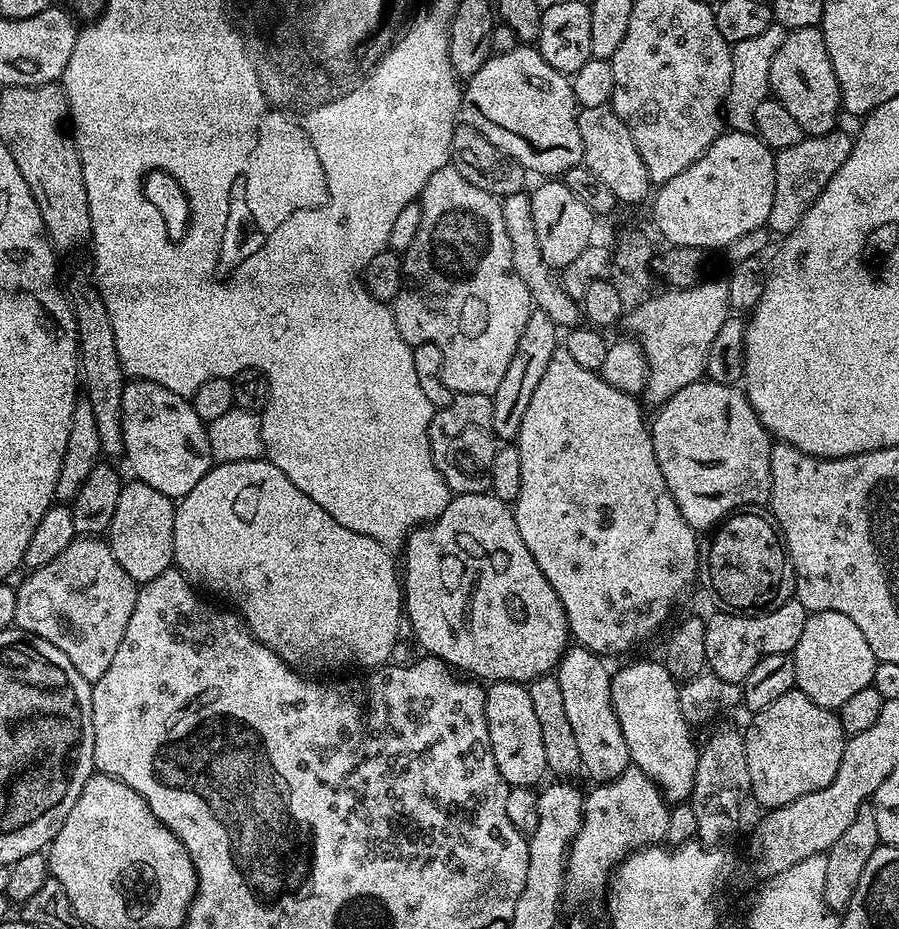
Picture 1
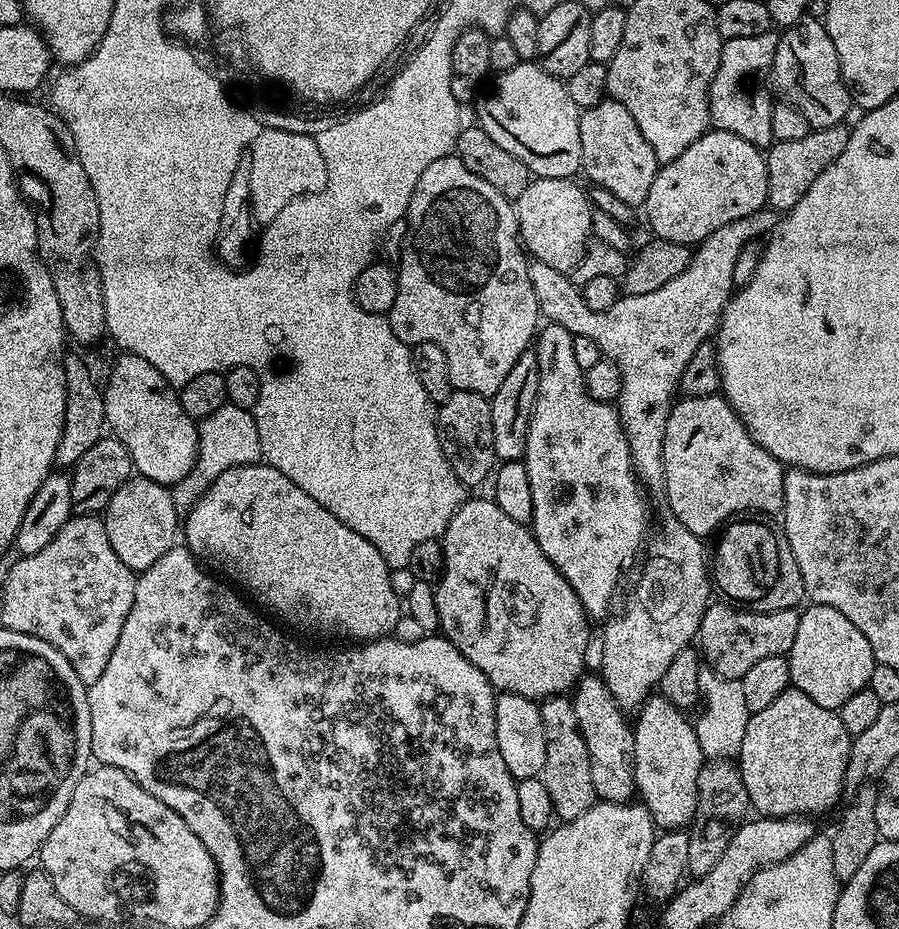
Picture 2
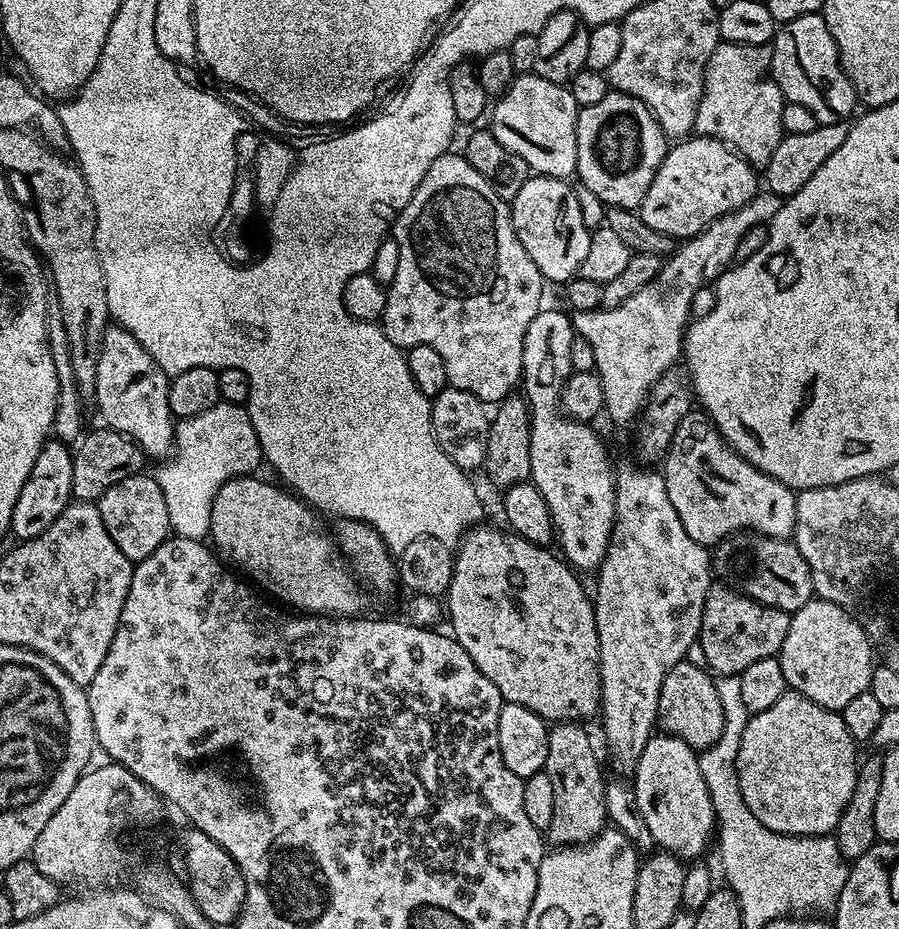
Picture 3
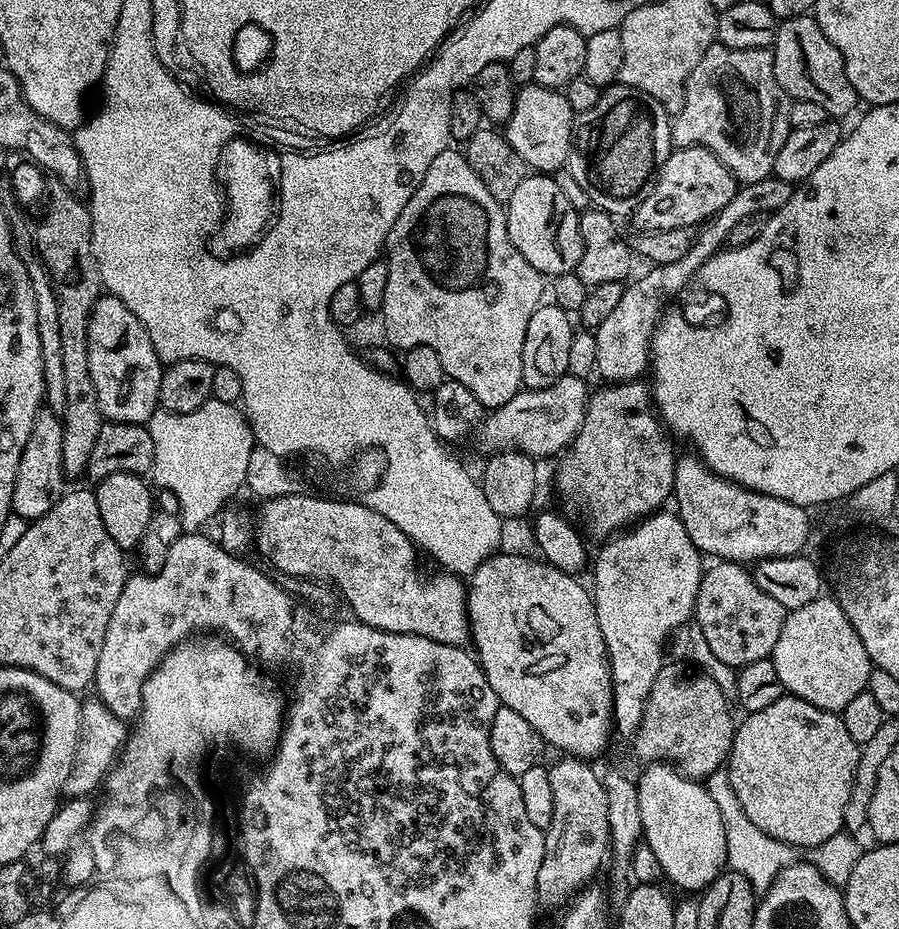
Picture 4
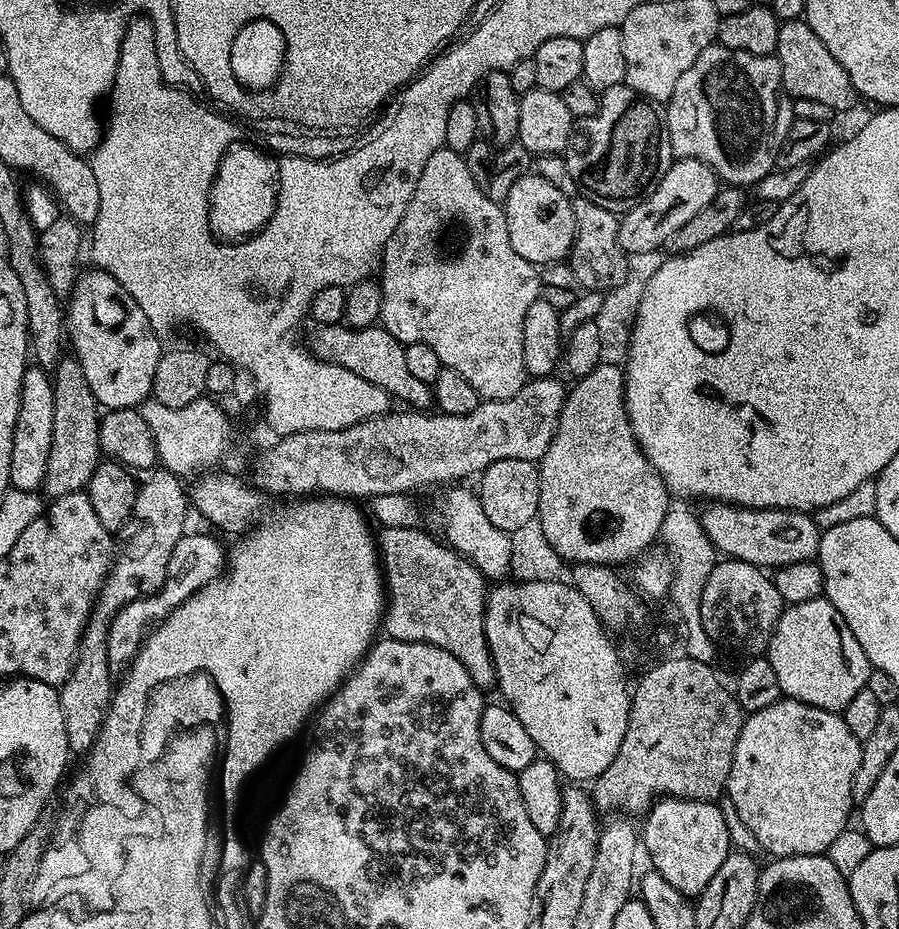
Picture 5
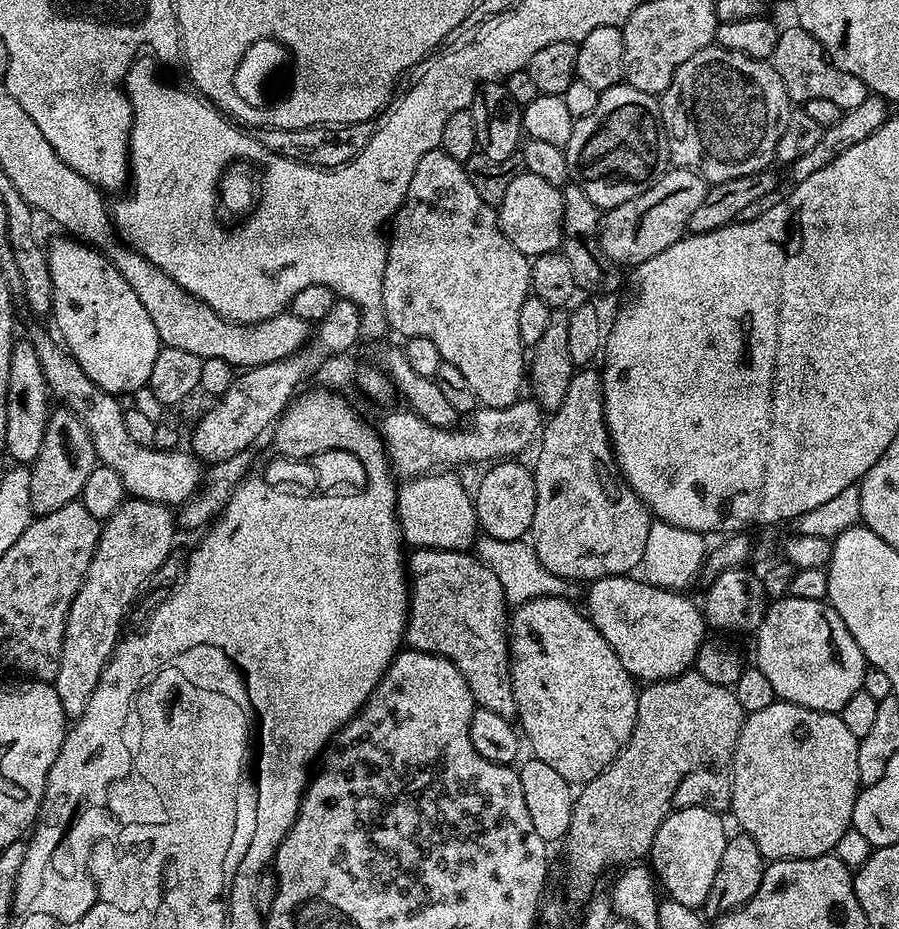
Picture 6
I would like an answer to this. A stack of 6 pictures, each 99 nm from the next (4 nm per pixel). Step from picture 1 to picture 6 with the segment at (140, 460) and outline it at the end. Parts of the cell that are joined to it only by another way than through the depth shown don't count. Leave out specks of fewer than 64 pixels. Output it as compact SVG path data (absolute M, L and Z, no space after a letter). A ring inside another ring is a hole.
M75 238L63 239L54 241L46 248L47 280L54 286L51 323L56 323L63 347L68 355L75 358L78 366L82 366L90 382L113 394L135 394L147 385L150 370L154 370L154 358L158 358L162 347L158 330L154 330L154 322L150 322L150 314L146 314L146 306L138 302L138 294L134 294L130 282L118 274L103 252L97 252L95 248Z

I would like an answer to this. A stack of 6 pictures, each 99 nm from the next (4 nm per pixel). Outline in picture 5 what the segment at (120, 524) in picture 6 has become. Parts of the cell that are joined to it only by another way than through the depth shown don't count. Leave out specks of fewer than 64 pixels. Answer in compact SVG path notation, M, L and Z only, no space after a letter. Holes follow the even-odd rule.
M167 470L157 471L148 481L141 483L136 490L136 501L132 516L118 533L118 540L124 543L124 557L113 563L112 571L104 579L96 603L88 616L84 637L80 640L80 650L76 654L76 664L64 684L59 685L60 705L66 722L66 742L69 753L86 754L94 746L96 735L104 724L108 705L112 703L114 691L113 673L108 667L106 638L110 622L130 602L144 596L153 596L166 582L170 558L174 546L186 535L184 523L190 513L190 500L183 488L181 477Z

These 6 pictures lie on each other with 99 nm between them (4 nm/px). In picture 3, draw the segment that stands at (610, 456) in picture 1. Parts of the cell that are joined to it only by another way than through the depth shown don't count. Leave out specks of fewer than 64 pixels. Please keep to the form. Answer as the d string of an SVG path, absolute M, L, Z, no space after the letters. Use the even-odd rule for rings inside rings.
M545 307L526 326L526 342L522 346L522 395L528 401L532 417L530 430L530 477L538 486L542 498L546 498L548 513L552 519L552 531L555 543L560 543L559 551L563 559L573 569L599 569L600 563L608 553L608 540L612 536L612 527L616 521L616 477L614 467L608 461L608 448L600 441L598 433L588 422L573 420L561 411L560 396L569 376L572 375L570 362L570 342L574 335L572 317L567 311L559 312L556 308Z

